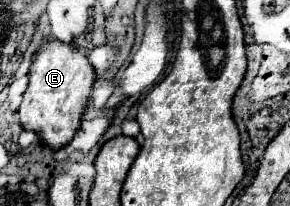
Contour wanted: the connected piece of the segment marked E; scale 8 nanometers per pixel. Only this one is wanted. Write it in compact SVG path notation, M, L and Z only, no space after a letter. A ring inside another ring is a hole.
M46 40L44 48L36 54L36 60L32 62L28 76L30 84L18 108L22 128L36 132L38 138L52 150L66 148L80 128L90 90L96 82L86 54L60 40Z

